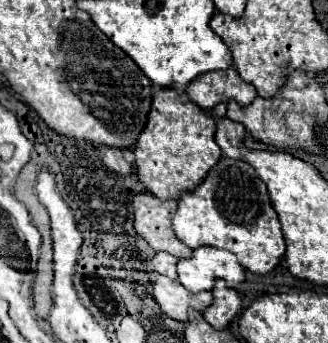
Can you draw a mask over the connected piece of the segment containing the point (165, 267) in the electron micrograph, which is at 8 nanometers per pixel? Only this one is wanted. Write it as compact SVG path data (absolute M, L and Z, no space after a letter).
M156 252L156 256L152 258L152 270L174 280L176 278L176 262L178 262L176 256L166 254L166 252Z

